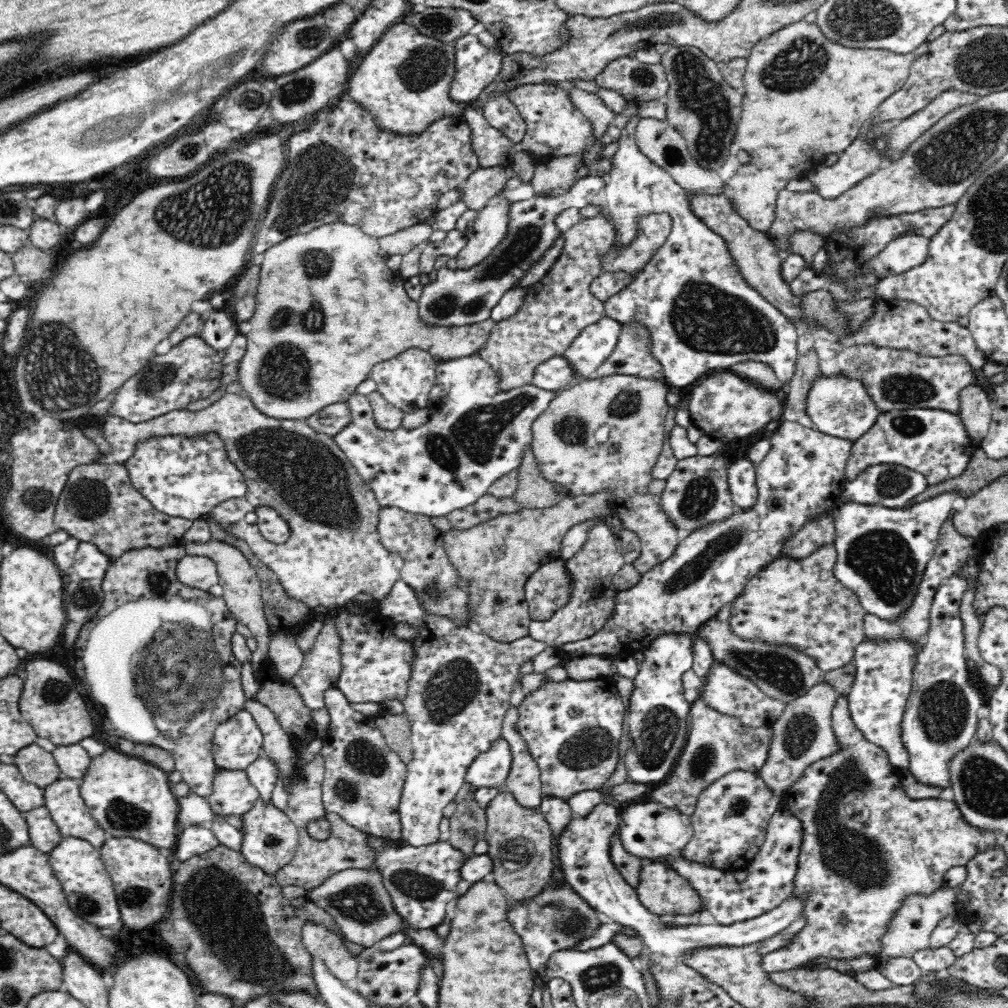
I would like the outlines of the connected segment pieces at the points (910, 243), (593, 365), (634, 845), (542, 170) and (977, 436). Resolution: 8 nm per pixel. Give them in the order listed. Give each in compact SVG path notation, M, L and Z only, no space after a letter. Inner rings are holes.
M907 233L895 238L884 251L868 258L868 262L860 264L860 268L862 272L874 273L876 277L883 279L920 266L926 262L928 252L928 238Z
M610 317L587 326L564 353L579 378L588 379L612 354L620 334L620 323Z
M654 800L627 803L619 809L617 825L618 839L624 850L632 856L646 862L663 862L668 855L680 853L693 837L693 826L689 816L679 810L668 808ZM653 860L653 861L652 861Z
M563 156L535 164L531 185L537 194L550 197L552 190L566 190L576 181L574 174L580 168L578 157Z
M978 383L967 386L959 394L959 417L966 433L976 446L988 434L992 422L993 407L988 394Z

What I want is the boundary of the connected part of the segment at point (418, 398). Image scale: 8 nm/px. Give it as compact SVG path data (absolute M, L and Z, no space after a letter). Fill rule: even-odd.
M412 346L412 348L396 354L394 358L374 366L369 378L376 382L377 391L392 406L410 414L427 408L431 398L432 387L436 382L436 369L439 363L440 361L428 351Z

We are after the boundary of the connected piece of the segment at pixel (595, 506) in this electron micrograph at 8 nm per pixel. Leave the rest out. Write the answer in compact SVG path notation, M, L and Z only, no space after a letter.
M602 491L596 496L569 496L566 494L556 506L544 509L521 509L517 512L496 516L496 518L467 530L452 529L443 533L442 537L449 562L456 567L462 579L470 581L467 590L470 595L469 607L473 614L471 620L474 627L503 643L514 642L528 636L528 628L532 620L525 601L525 585L530 574L542 565L558 558L564 535L574 526L582 522L586 522L588 525L612 514L609 505L612 494L614 491Z

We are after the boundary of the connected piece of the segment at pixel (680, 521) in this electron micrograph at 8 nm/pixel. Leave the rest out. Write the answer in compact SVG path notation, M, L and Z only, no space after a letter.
M721 453L714 457L697 455L677 463L673 474L666 480L665 490L657 500L661 510L675 524L678 534L688 536L696 529L726 522L734 516L736 507L728 483L728 470L732 461L729 455Z

